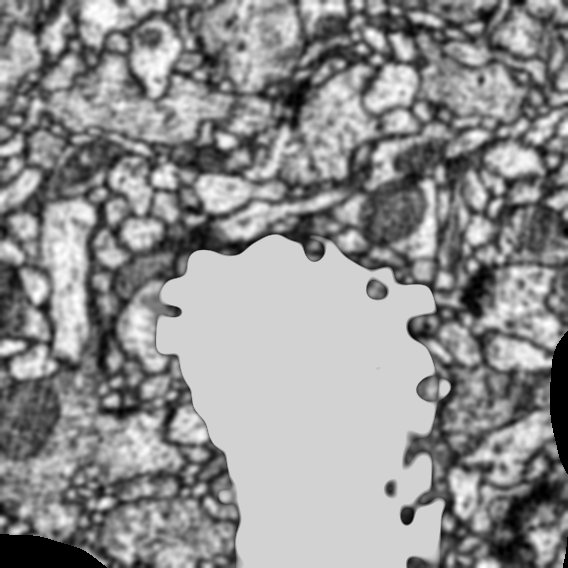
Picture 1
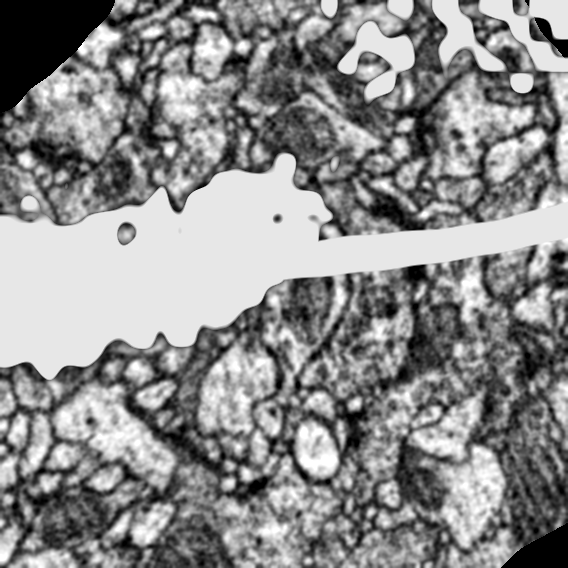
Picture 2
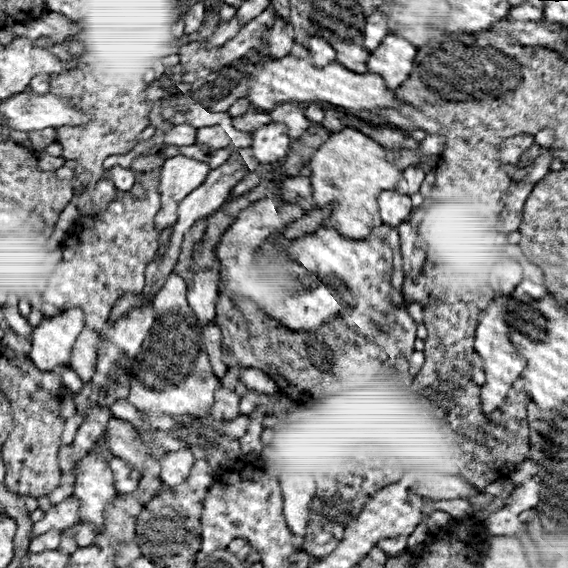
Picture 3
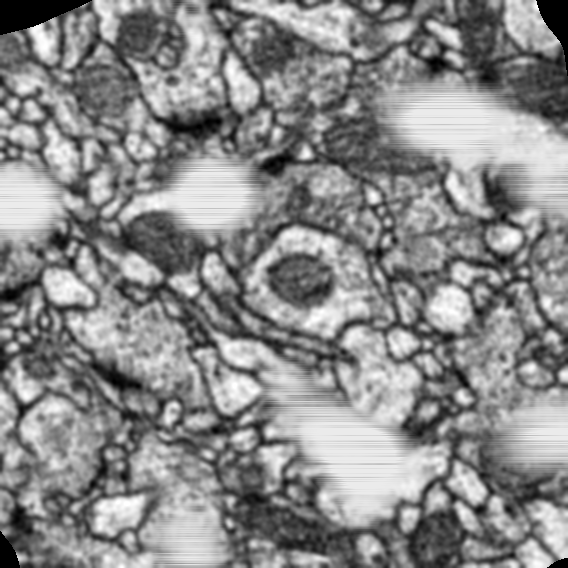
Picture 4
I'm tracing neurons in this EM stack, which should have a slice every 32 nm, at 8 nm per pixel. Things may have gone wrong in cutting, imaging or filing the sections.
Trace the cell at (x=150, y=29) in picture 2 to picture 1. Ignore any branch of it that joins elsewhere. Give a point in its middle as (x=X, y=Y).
(x=373, y=34)

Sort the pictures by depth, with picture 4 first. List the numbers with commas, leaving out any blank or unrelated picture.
4, 3, 1, 2

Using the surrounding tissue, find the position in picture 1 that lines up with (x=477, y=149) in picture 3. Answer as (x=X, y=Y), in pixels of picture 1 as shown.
(x=99, y=443)

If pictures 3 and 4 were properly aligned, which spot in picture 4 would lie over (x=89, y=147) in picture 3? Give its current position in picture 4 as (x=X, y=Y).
(x=151, y=459)

